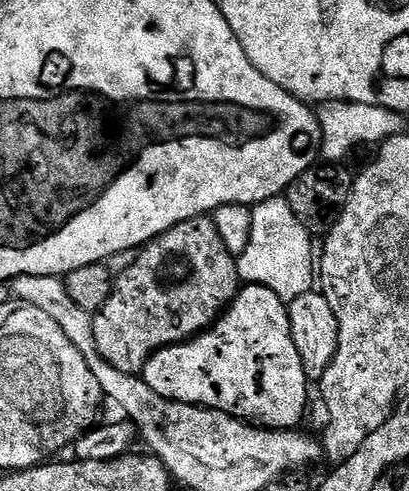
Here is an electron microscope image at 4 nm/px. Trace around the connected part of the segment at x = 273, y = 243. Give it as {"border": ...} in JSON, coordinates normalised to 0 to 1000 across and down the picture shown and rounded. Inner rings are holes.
{"border":[[[694,397],[645,407],[616,426],[614,493],[604,509],[577,523],[579,560],[599,578],[653,582],[672,591],[692,613],[719,611],[770,587],[770,505],[768,483],[721,444],[721,428],[699,411]]]}

